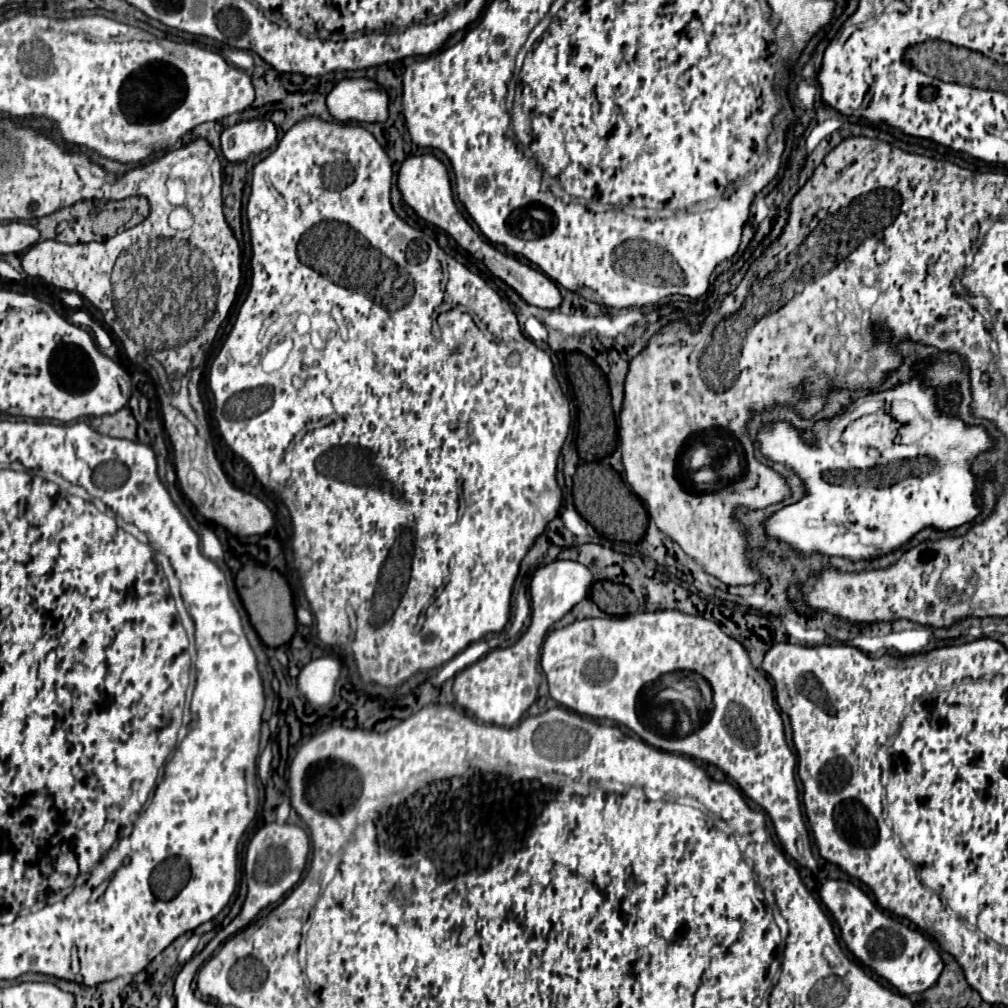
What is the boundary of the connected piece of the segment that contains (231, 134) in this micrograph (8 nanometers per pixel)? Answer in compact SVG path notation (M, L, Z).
M242 121L222 131L222 155L230 163L244 163L248 157L270 149L276 143L272 121Z

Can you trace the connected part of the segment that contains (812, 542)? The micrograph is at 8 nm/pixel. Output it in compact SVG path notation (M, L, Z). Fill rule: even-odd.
M924 365L916 367L918 375L912 381L902 383L892 391L880 391L860 397L858 401L874 401L882 407L876 409L874 415L860 417L858 421L850 423L848 429L838 429L834 421L816 423L814 447L806 447L802 443L800 431L796 431L790 423L764 425L764 429L758 433L762 453L772 461L780 461L788 469L796 471L806 485L804 499L784 507L766 521L766 531L770 537L788 543L800 553L822 553L828 557L836 555L856 561L862 557L870 559L882 553L890 553L892 549L910 541L912 535L924 527L932 525L936 529L948 531L972 521L978 515L980 509L974 501L976 483L970 473L970 463L980 451L992 445L992 439L988 437L988 433L982 431L982 427L964 429L968 425L964 425L960 419L942 417L942 413L936 409L934 389L924 387L922 383L922 367ZM852 453L916 453L918 457L852 457Z

